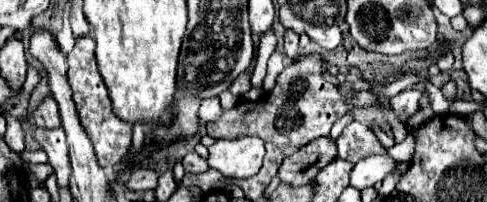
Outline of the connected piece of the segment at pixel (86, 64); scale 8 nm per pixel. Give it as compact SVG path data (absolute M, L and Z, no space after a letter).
M89 36L79 38L75 42L75 48L67 54L67 62L69 62L69 72L67 72L69 86L73 92L73 102L77 106L81 126L85 128L85 132L87 132L87 136L95 148L99 166L111 168L127 154L127 150L131 146L133 126L119 120L111 110L111 100L109 100L107 88L103 84L103 78L99 76L97 62L95 62L95 40L93 38L89 38Z

